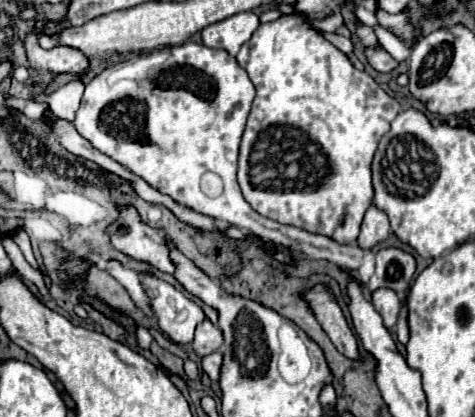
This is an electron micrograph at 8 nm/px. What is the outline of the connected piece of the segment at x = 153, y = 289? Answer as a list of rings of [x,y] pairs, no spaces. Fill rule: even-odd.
[[[152,273],[142,275],[142,287],[150,299],[150,307],[160,331],[178,345],[192,343],[196,325],[206,319],[204,311],[192,299]]]

